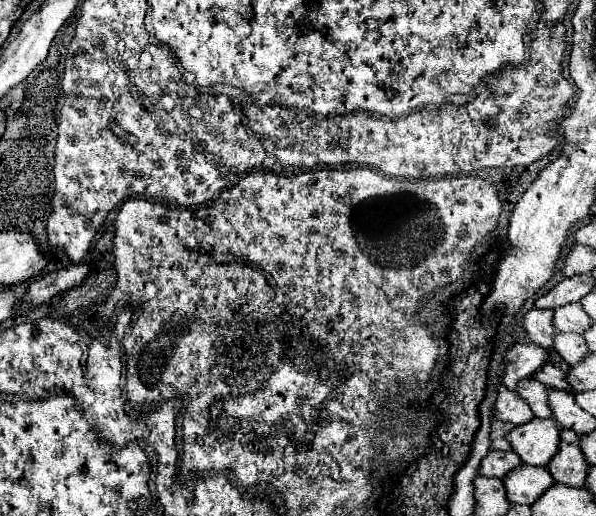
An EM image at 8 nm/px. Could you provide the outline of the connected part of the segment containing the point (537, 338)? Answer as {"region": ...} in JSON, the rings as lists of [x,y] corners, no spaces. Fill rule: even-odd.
{"region":[[[531,309],[525,317],[523,317],[523,329],[527,333],[527,337],[539,345],[549,349],[553,345],[553,335],[557,333],[557,329],[553,327],[553,311],[551,309]]]}

